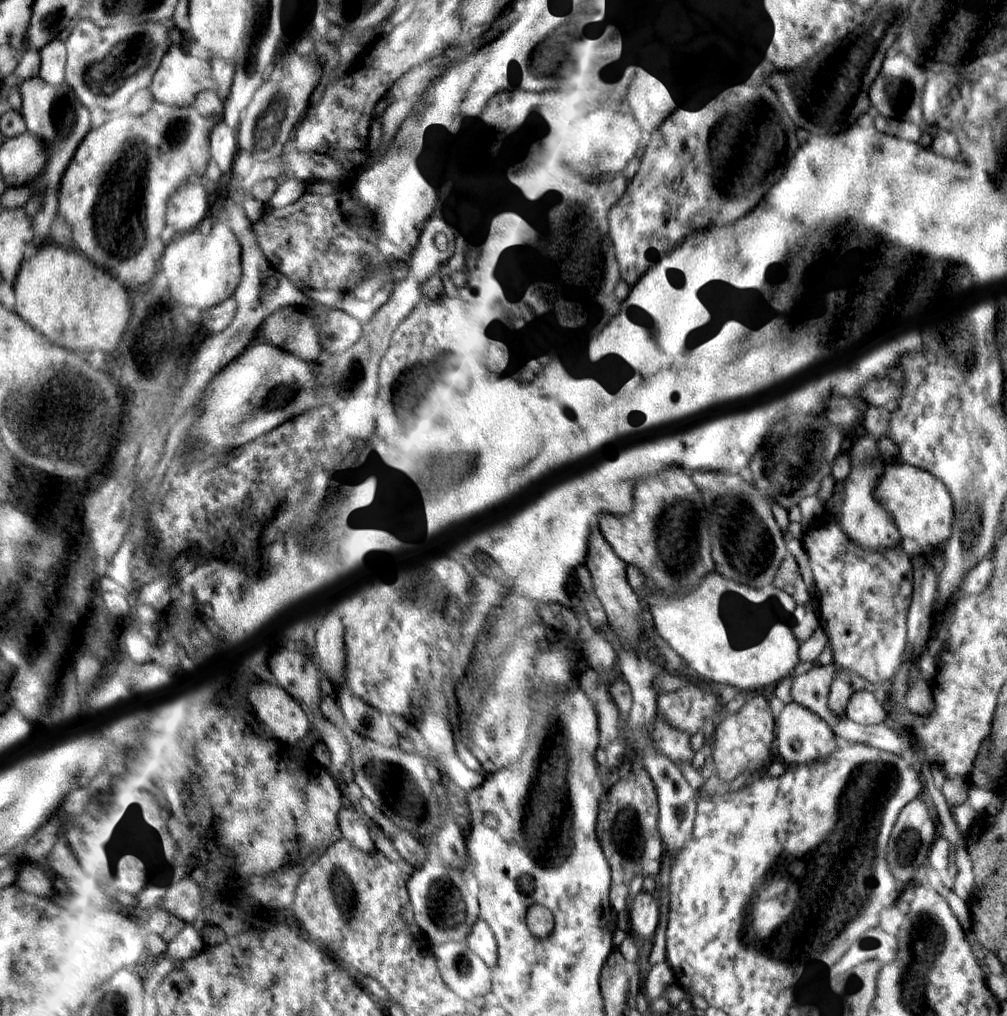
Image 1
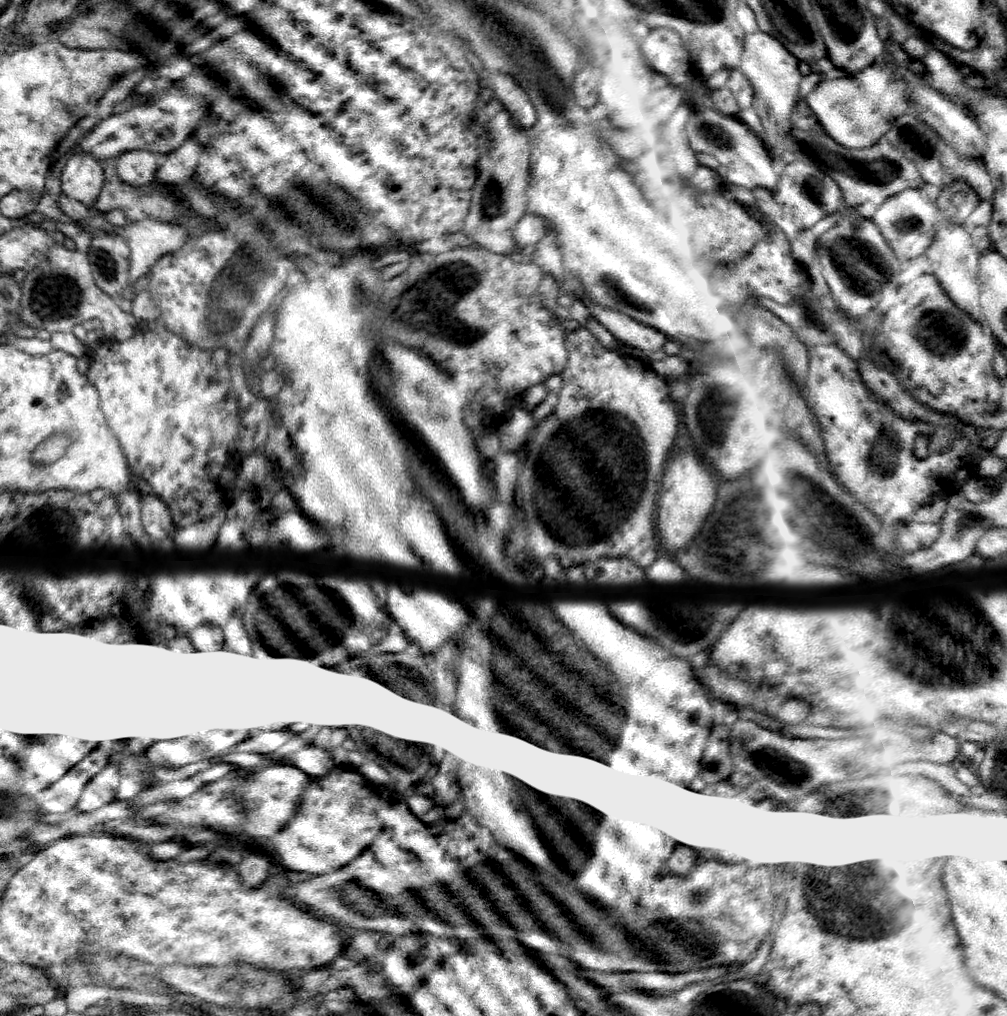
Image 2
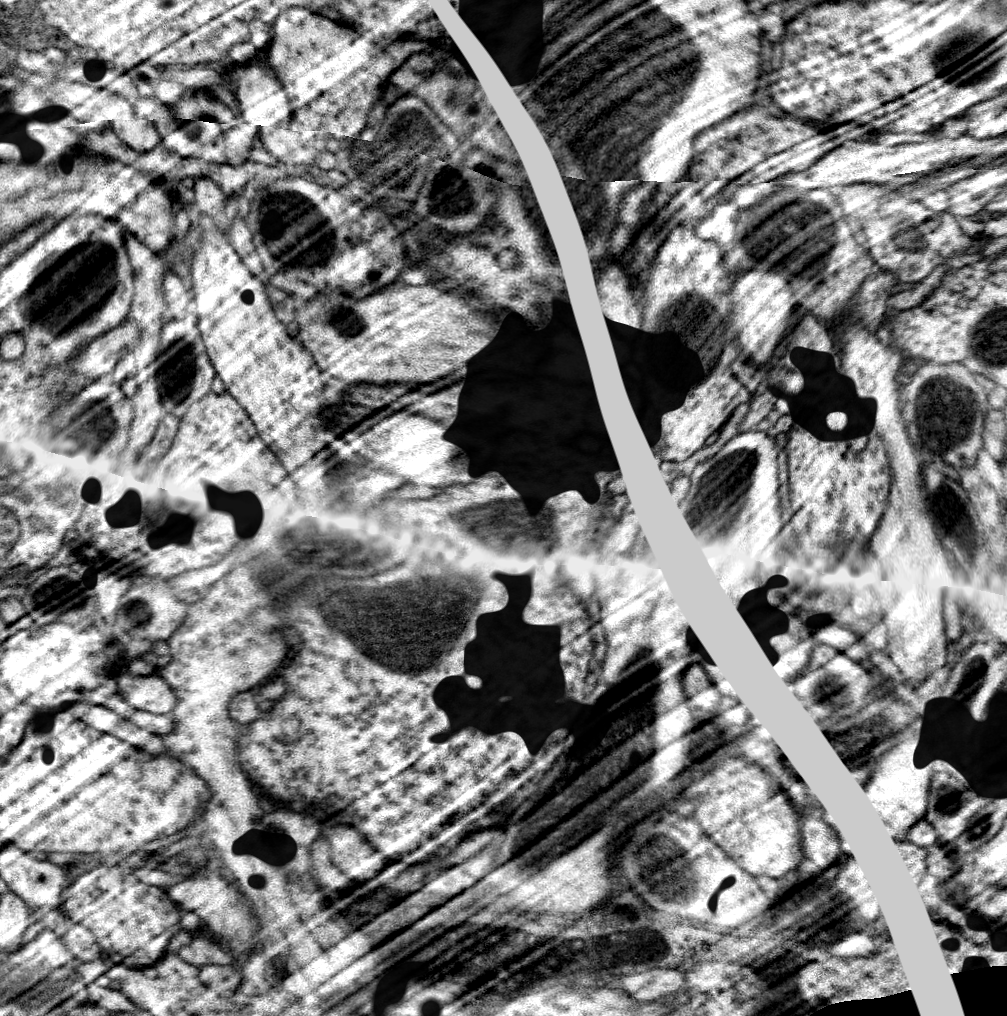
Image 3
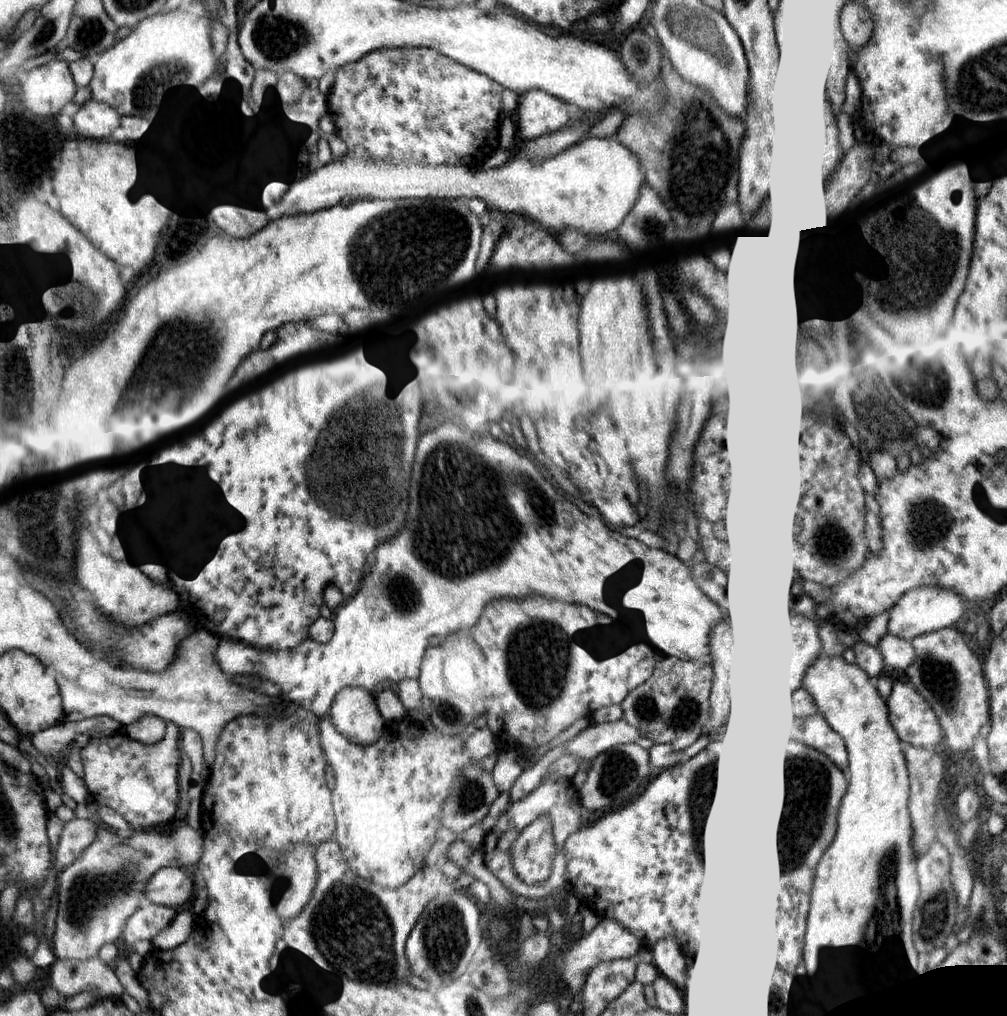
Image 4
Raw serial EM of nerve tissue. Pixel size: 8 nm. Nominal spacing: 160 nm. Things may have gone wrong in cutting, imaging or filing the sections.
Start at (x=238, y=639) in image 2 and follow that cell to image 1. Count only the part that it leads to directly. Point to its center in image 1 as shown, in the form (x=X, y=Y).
(x=789, y=579)

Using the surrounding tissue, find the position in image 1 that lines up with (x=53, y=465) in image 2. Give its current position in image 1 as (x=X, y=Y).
(x=572, y=829)

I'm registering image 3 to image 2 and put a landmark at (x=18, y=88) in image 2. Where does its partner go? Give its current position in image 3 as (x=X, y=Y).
(x=141, y=804)

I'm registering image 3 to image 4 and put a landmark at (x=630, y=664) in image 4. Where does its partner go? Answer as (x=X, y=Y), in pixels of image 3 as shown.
(x=206, y=410)

